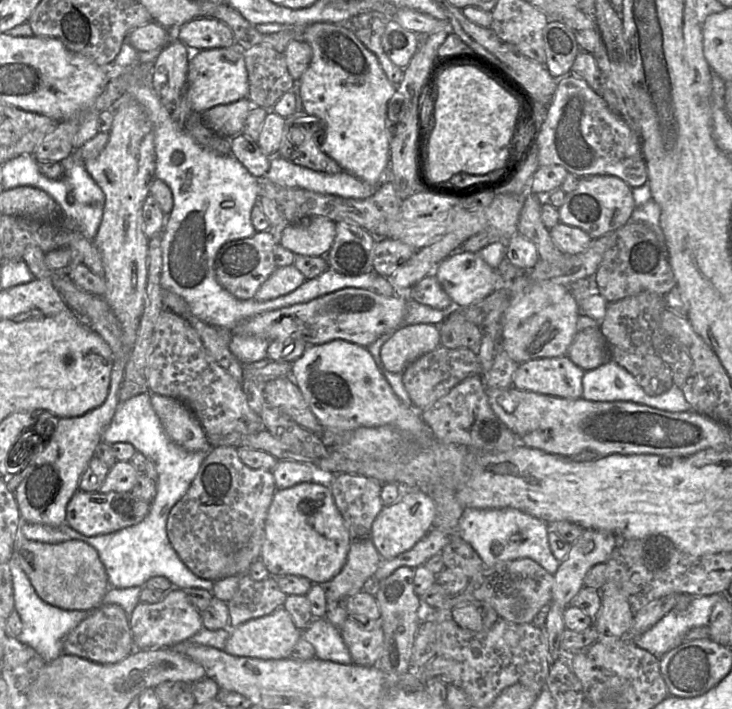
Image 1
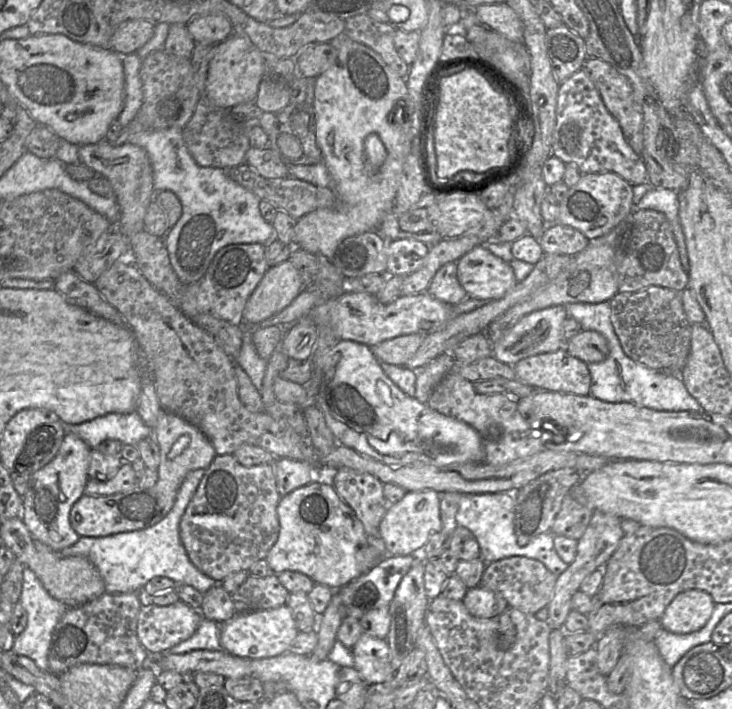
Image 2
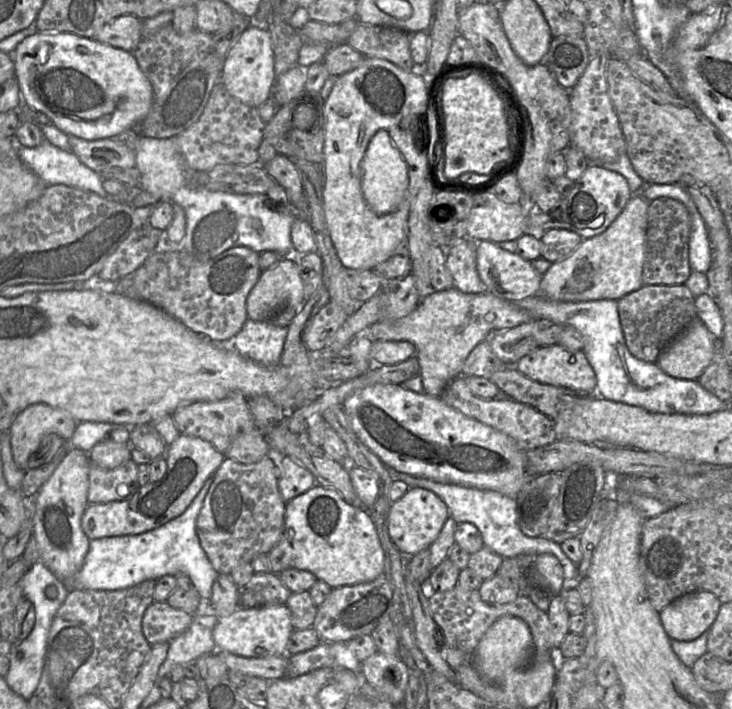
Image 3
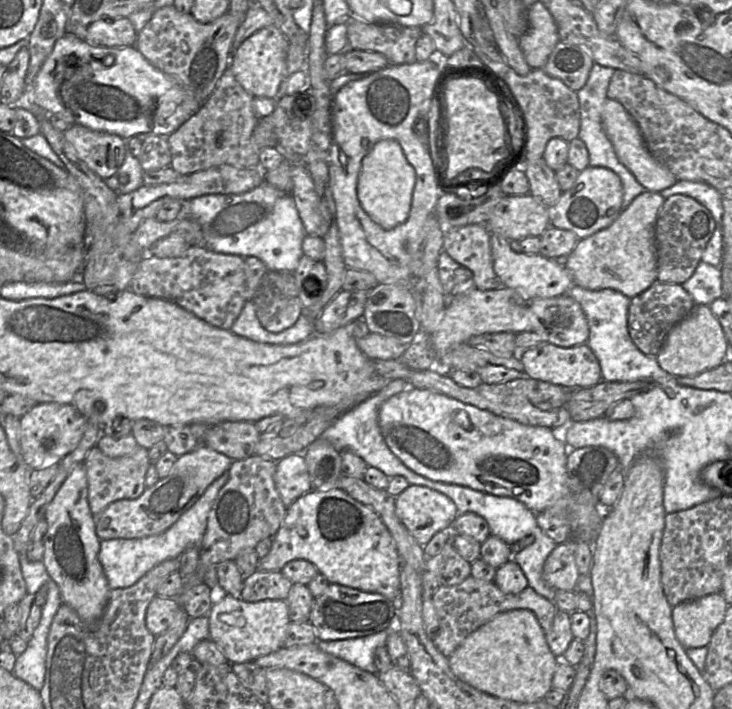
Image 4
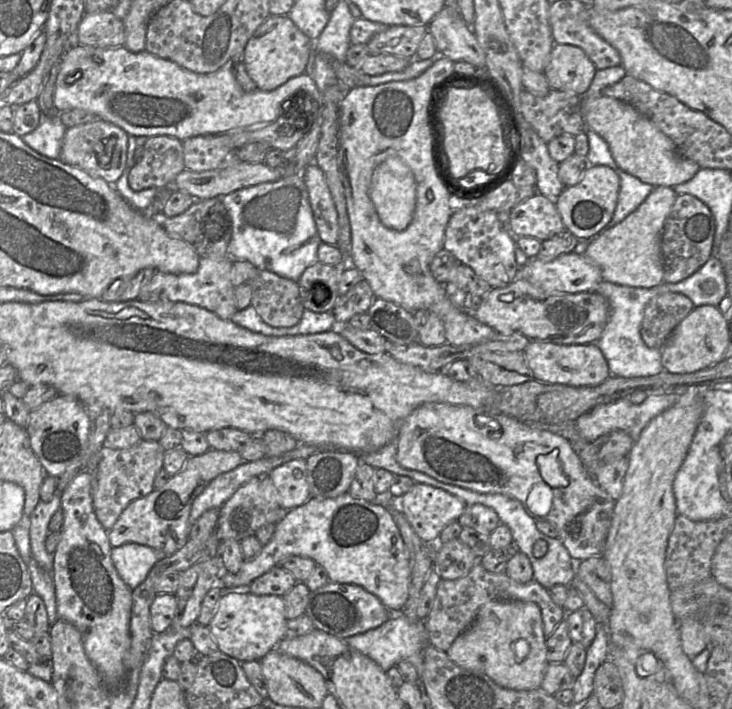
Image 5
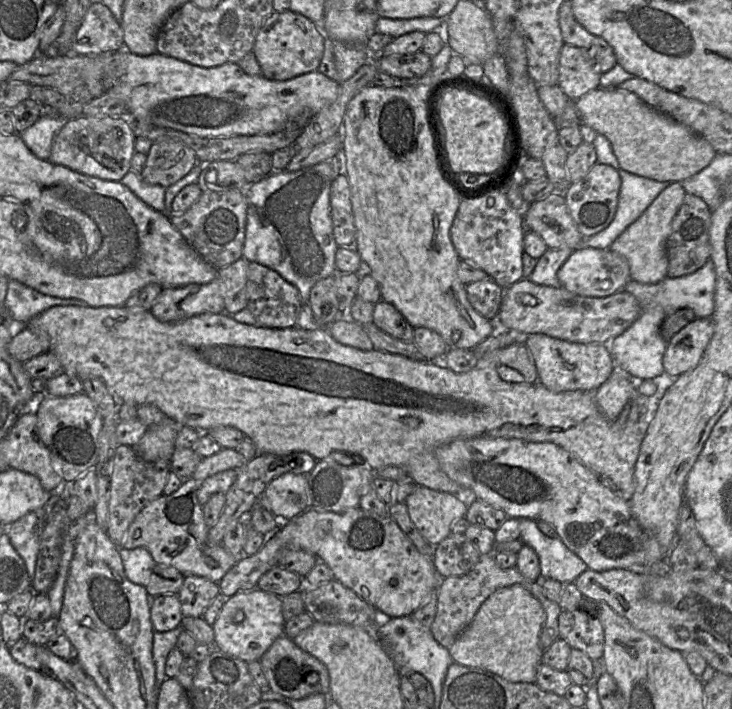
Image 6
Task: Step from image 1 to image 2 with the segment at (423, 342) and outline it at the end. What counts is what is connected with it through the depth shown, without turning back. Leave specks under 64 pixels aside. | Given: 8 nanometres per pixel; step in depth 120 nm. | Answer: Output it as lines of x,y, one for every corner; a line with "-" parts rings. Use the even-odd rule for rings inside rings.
413,333
398,336
379,343
372,348
379,361
405,366
416,353
428,334

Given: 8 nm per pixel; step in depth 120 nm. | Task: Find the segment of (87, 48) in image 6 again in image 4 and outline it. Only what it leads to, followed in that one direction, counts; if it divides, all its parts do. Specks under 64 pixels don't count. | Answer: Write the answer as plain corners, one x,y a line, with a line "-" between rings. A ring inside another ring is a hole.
128,17
102,18
93,22
86,33
85,41
93,46
135,46
138,33

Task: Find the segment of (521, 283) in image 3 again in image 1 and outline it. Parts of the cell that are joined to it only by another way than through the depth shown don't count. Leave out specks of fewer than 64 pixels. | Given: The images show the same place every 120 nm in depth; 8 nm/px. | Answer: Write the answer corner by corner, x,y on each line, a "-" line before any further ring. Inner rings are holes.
457,250
442,260
431,274
434,274
454,306
468,307
490,295
500,284
496,269
490,267
477,252

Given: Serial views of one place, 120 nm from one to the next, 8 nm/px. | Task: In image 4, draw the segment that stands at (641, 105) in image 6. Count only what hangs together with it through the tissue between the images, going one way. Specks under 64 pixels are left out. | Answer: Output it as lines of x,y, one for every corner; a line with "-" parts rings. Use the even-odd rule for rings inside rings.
607,98
603,105
602,122
619,161
626,166
646,191
661,192
677,183
678,179
676,176
666,167
657,162
651,155
645,145
637,123
621,103

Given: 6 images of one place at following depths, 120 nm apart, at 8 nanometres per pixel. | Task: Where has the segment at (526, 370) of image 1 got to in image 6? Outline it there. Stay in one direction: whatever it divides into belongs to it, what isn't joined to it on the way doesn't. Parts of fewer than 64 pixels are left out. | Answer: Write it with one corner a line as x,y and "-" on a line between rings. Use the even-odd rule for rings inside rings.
531,334
522,336
529,349
538,373
538,383
553,392
594,392
612,375
615,362
608,344
574,343
547,336

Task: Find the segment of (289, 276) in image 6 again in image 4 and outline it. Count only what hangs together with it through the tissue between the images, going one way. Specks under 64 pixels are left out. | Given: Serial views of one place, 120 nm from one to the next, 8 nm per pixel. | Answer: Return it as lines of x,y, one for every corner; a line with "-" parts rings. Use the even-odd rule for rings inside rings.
265,182
243,194
206,194
199,197
195,197
187,202
185,202
185,215
192,217
196,220
202,227
204,234
204,247
221,254
233,254
243,257
256,257
260,259
268,268
268,271
280,271
280,272
291,272
297,269
297,266
300,262
300,259
303,256
302,251
302,242
305,236
307,235
303,227
302,221
299,217
294,198
292,194
285,193
281,190
276,189
275,187
266,184

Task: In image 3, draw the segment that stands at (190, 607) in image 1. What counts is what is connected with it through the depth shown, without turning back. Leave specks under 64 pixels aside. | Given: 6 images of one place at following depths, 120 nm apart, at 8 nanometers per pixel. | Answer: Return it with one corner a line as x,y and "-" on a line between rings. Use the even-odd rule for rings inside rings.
154,601
142,619
143,635
151,646
171,642
189,628
194,615
173,608
166,601

